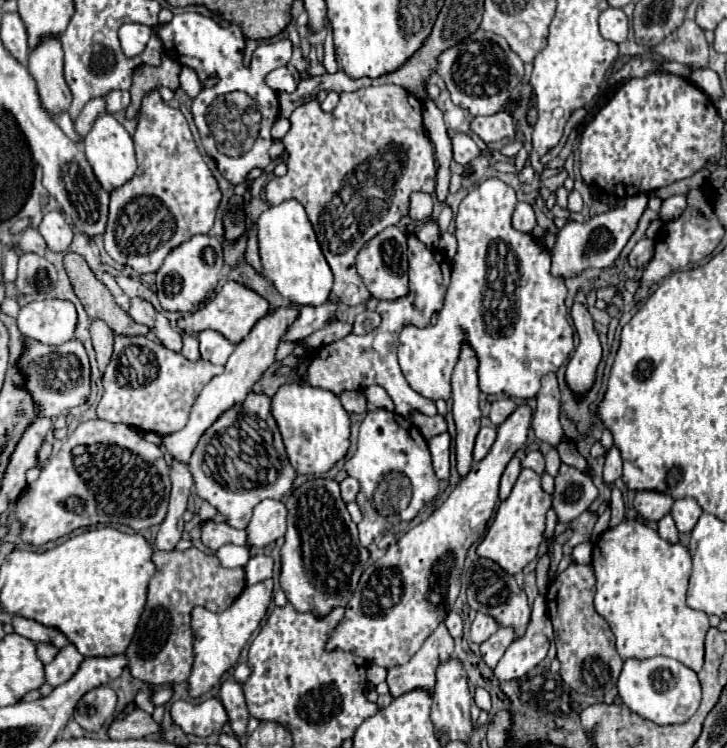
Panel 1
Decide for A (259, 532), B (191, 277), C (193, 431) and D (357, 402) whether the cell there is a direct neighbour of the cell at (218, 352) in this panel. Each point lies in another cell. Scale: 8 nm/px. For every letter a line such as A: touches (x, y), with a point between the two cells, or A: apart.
A: apart
B: apart
C: touches (229, 356)
D: apart

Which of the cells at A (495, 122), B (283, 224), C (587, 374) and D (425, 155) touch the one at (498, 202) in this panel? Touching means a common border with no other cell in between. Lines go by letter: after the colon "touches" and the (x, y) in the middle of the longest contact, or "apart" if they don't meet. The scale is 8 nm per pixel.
A: apart
B: apart
C: touches (571, 353)
D: apart

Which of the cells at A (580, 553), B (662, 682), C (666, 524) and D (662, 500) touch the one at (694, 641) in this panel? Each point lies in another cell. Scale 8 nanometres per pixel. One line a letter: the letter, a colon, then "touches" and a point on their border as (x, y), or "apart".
A: touches (591, 553)
B: touches (664, 656)
C: touches (664, 538)
D: touches (643, 520)

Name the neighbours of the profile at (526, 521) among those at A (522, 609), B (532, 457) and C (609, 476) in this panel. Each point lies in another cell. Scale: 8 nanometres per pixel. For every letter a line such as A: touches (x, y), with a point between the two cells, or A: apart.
A: touches (498, 564)
B: touches (532, 470)
C: apart

